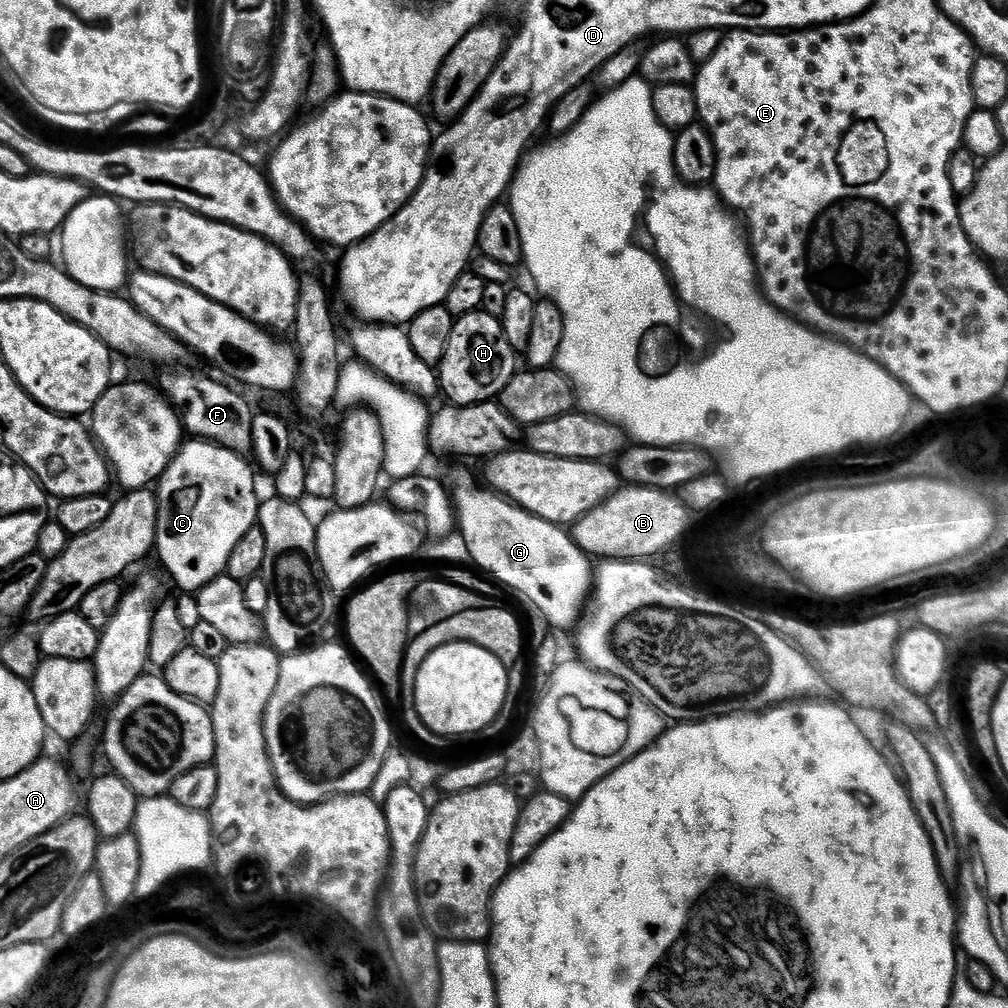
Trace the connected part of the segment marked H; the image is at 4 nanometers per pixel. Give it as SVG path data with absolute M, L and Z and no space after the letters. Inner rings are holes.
M481 310L459 317L450 334L444 361L438 365L443 395L448 395L452 399L449 401L456 406L495 401L506 385L516 377L516 356L517 349L506 338L499 315L491 316L488 310Z

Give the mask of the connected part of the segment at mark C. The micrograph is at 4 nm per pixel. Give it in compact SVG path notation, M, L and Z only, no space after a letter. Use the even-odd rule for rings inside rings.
M192 438L176 453L176 457L158 481L156 501L160 505L154 552L155 555L160 555L165 570L172 575L172 580L181 588L181 593L195 594L214 578L225 575L230 554L234 554L234 546L238 546L246 530L257 527L262 496L256 493L257 473L253 465L248 465L244 459L241 453L231 452L220 444Z

